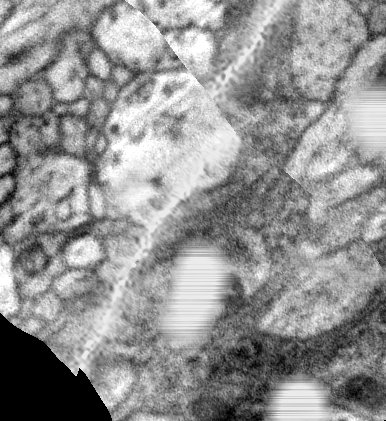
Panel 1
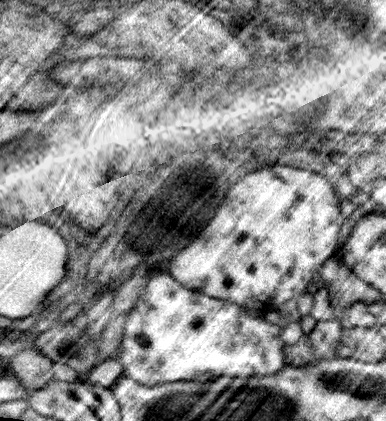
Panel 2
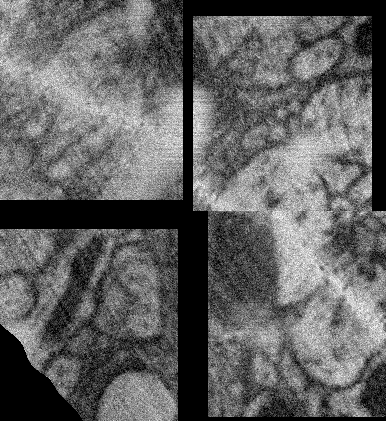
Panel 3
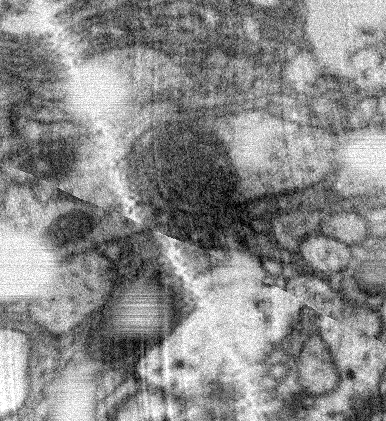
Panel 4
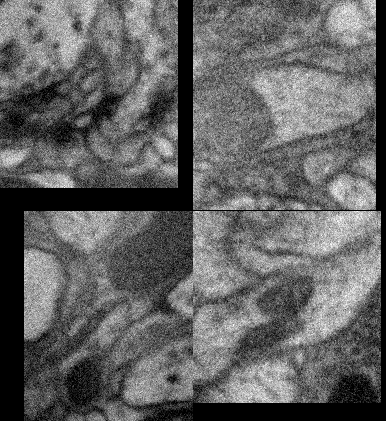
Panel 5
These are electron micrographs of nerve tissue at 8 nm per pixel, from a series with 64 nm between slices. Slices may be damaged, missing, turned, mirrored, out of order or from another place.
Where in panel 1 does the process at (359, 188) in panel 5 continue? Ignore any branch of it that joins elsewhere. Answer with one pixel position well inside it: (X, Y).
(84, 250)

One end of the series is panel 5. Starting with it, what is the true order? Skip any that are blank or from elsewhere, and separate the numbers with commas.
5, 4, 3, 2, 1

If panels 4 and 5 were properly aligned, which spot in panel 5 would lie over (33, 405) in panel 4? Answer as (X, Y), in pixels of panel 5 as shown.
(63, 328)

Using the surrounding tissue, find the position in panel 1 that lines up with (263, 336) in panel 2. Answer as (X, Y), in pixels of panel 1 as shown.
(127, 48)

